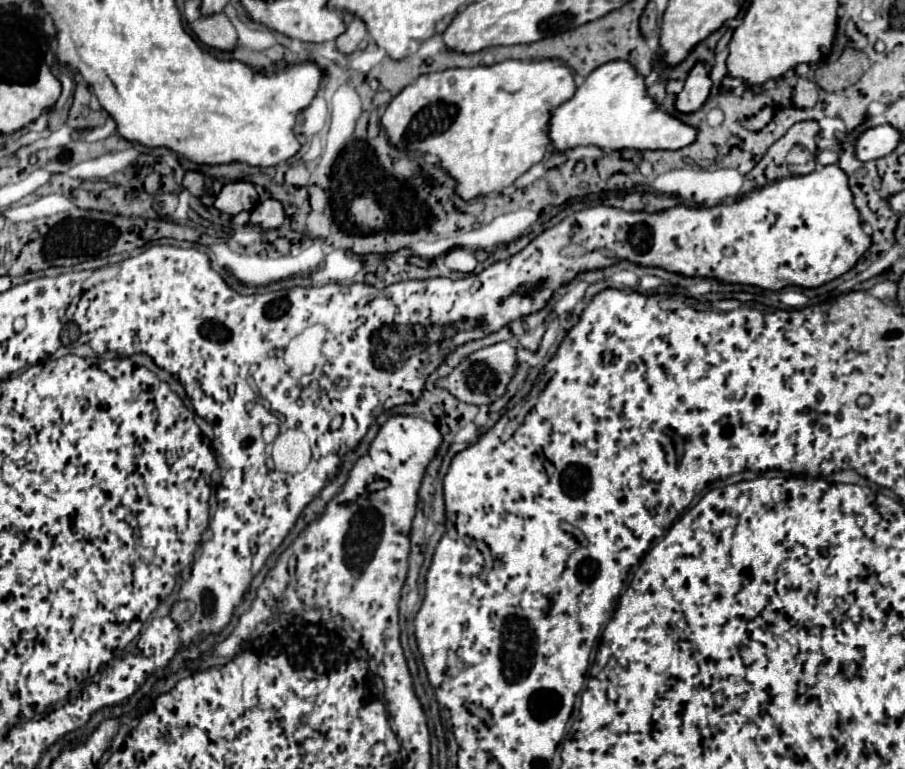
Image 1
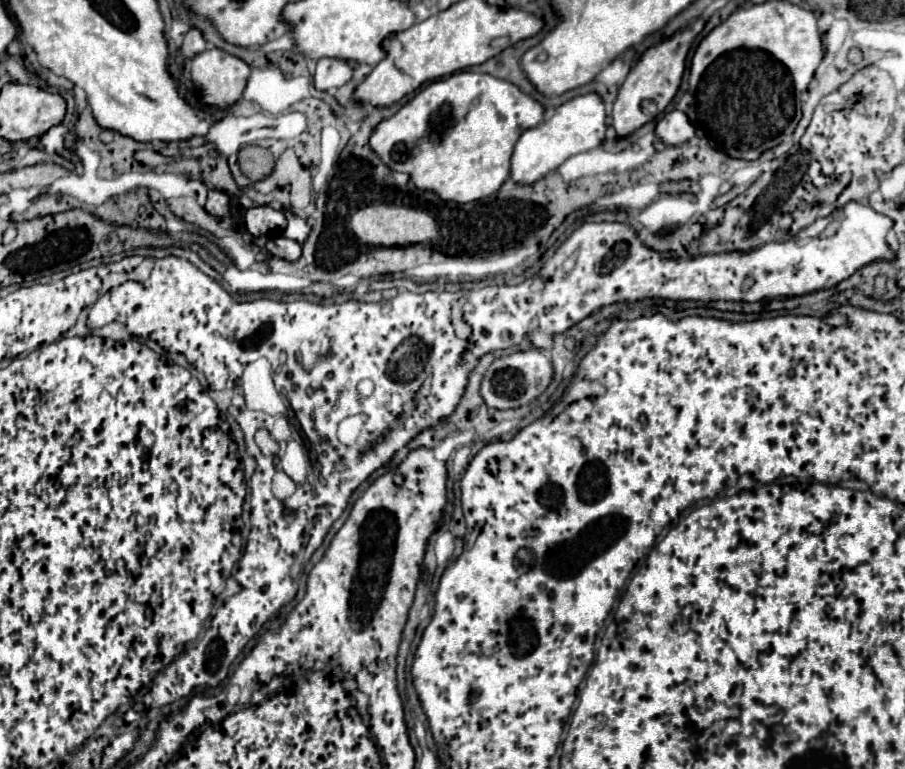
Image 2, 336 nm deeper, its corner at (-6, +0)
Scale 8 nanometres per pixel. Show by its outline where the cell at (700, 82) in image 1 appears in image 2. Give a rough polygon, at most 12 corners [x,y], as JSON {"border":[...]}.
{"border":[[681,110],[657,120],[655,136],[667,146],[693,138],[693,126]]}

